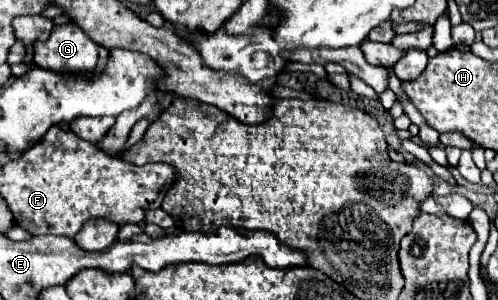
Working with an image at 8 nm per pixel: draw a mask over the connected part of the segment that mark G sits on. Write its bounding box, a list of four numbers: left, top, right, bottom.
[34,23,98,71]

